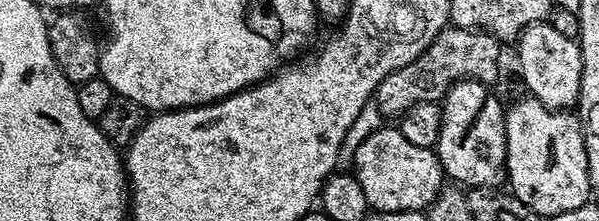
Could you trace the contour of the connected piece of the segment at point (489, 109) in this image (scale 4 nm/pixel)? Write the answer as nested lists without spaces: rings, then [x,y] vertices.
[[[462,80],[454,84],[441,101],[443,121],[437,145],[439,165],[450,179],[451,176],[455,179],[452,181],[468,189],[495,190],[507,179],[505,104],[491,91],[479,80]]]

